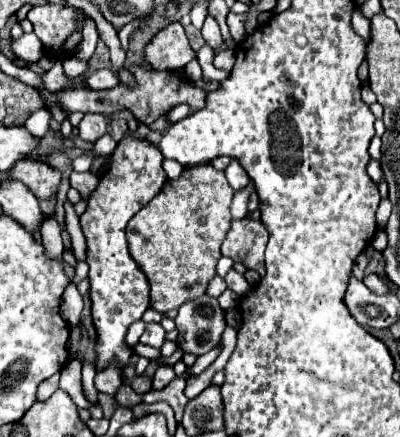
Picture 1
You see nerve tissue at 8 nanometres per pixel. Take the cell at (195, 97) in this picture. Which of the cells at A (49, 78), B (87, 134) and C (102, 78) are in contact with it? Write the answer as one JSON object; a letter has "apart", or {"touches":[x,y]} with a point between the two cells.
{"A":{"touches":[59,89]},"B":{"touches":[96,113]},"C":{"touches":[102,89]}}

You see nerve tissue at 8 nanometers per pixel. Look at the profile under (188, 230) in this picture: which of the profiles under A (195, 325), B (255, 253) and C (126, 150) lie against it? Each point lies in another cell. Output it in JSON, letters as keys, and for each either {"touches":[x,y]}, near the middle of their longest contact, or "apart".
{"A":{"touches":[191,299]},"B":{"touches":[224,237]},"C":{"touches":[128,243]}}

